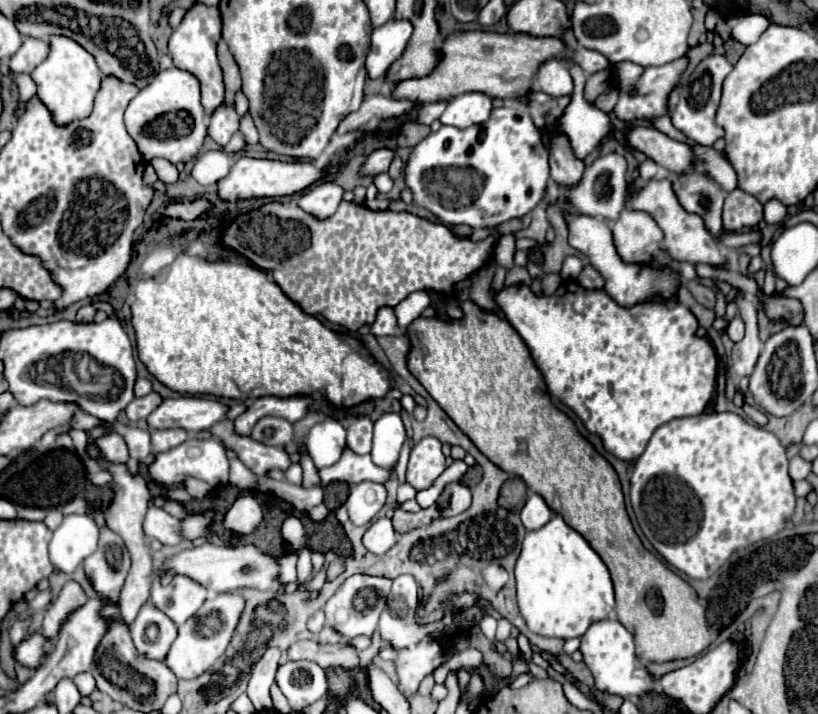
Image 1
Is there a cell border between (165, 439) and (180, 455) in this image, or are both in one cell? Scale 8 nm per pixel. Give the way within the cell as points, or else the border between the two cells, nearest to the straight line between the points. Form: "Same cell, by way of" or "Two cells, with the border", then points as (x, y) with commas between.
Two cells, with the border (155, 453), (166, 452), (171, 450), (171, 448), (175, 448), (175, 446), (179, 446), (179, 444), (183, 444), (190, 435)

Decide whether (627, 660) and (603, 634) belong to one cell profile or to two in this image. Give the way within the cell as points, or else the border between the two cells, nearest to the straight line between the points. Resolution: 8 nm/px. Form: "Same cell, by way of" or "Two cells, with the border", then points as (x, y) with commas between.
Same cell, by way of (613, 647)

